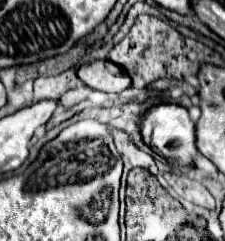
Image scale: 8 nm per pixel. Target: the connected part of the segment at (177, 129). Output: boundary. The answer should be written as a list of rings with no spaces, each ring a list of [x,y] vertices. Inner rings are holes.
[[[162,103],[150,109],[144,119],[140,121],[144,143],[150,145],[158,155],[166,157],[170,163],[176,165],[194,165],[194,157],[198,155],[196,147],[196,127],[188,115],[188,109],[176,103]]]

